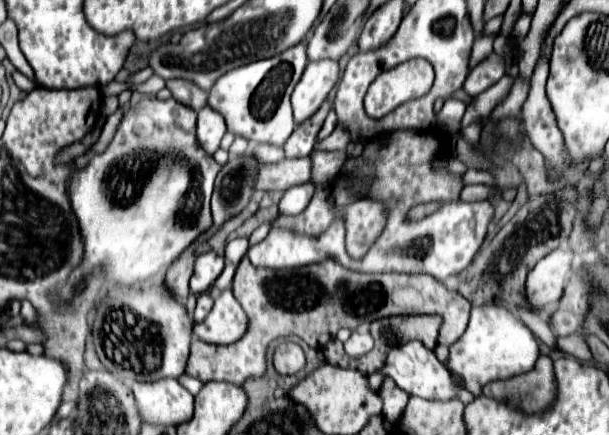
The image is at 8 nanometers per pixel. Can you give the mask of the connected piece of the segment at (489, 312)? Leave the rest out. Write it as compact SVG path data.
M488 304L472 308L466 332L456 340L456 344L450 346L446 368L464 382L466 390L478 396L482 392L482 386L490 380L508 380L510 376L528 372L536 364L538 356L540 354L534 334L506 308Z

